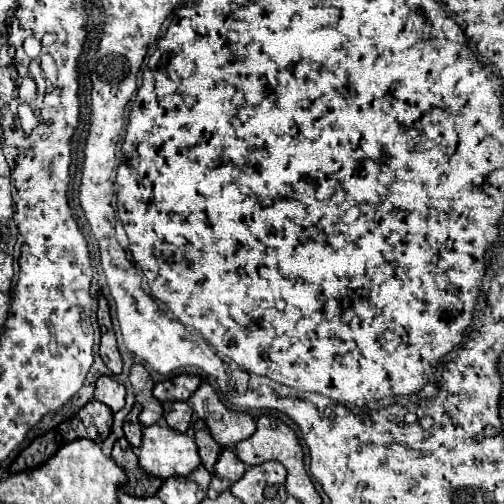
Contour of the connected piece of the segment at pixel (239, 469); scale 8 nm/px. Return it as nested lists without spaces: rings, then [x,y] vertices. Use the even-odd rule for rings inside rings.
[[[224,448],[214,466],[214,476],[212,476],[212,482],[208,488],[208,496],[216,498],[220,492],[228,490],[236,480],[240,480],[244,472],[246,472],[246,466],[238,460],[234,450]]]

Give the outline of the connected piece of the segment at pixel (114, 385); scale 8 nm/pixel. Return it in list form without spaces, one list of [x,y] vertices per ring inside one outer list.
[[[100,376],[96,380],[94,398],[110,406],[112,412],[118,412],[120,408],[124,408],[124,396],[126,396],[124,384],[120,384],[114,376]]]

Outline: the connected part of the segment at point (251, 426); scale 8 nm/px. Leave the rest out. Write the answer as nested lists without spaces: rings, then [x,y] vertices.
[[[202,382],[192,394],[190,406],[196,416],[208,424],[214,440],[218,440],[222,446],[246,440],[256,430],[254,418],[248,412],[236,412],[228,408],[208,382]]]

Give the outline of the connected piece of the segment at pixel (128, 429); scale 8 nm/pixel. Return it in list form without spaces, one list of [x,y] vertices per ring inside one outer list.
[[[134,404],[134,408],[130,410],[130,414],[124,420],[124,436],[128,438],[128,442],[132,446],[140,446],[142,440],[142,426],[138,422],[138,414],[140,414],[140,404]]]

